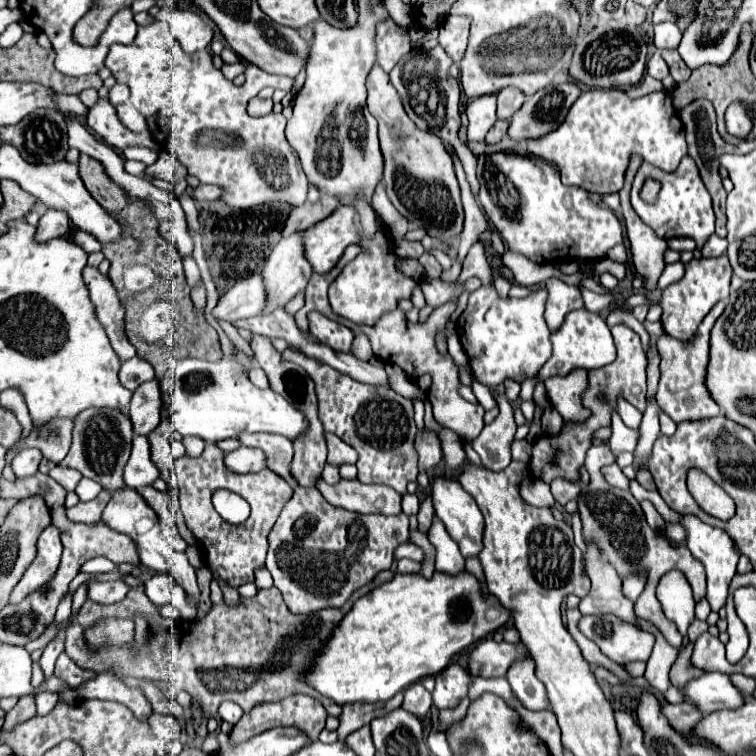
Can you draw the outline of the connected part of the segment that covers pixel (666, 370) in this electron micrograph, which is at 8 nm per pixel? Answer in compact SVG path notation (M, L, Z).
M718 302L710 314L702 320L702 324L698 326L696 334L688 340L676 340L668 334L658 338L658 352L660 352L660 384L658 384L658 392L656 392L656 400L660 404L660 408L676 422L694 422L694 420L704 420L704 418L716 418L720 416L720 408L716 406L716 402L712 402L712 398L708 398L708 390L704 390L704 366L708 364L708 338L710 338L710 330L716 322L716 318L724 312L726 302Z

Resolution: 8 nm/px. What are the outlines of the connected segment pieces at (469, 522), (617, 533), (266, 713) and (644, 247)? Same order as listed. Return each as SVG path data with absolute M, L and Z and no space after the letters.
M436 476L432 484L432 504L436 516L444 522L448 534L452 540L460 546L462 556L478 556L480 546L482 546L482 530L484 530L484 520L480 514L480 508L476 506L476 500L466 494L466 490L460 486L458 480L452 480L448 476Z
M604 440L602 446L594 446L588 450L586 454L586 470L590 474L590 486L584 488L586 494L578 496L578 510L580 510L580 518L584 524L584 538L586 540L596 540L596 544L602 548L604 556L612 562L612 566L618 570L618 574L624 578L636 570L648 568L648 582L644 592L640 594L640 598L634 602L634 610L638 614L638 618L652 622L668 640L670 646L680 648L682 646L682 634L676 630L676 626L672 622L668 622L664 618L664 612L660 610L660 602L656 600L656 586L660 576L664 576L664 572L668 570L680 570L686 574L692 590L694 590L694 600L700 600L706 596L706 576L704 576L704 566L700 566L700 562L696 558L692 558L688 548L674 548L668 542L664 542L662 534L652 530L644 518L644 512L638 504L638 500L632 496L632 492L628 490L620 490L614 488L612 484L606 484L604 480L604 490L600 490L600 468L606 464L616 462L608 440Z
M292 694L292 696L288 696L280 702L260 702L250 712L244 712L240 722L234 726L230 740L232 740L232 744L238 746L238 744L250 740L256 734L262 734L264 730L270 730L270 728L276 728L276 726L296 726L296 728L304 730L308 734L308 738L314 742L314 740L318 740L318 734L324 730L326 716L328 714L318 700L314 700L306 694Z
M632 154L628 170L626 170L624 188L620 190L620 204L622 204L632 264L636 268L636 274L644 280L644 290L650 292L656 288L658 278L664 272L664 266L666 266L664 252L668 250L668 244L666 240L656 238L656 234L652 234L652 230L648 230L648 226L644 226L640 218L636 218L636 212L630 206L630 188L632 188L632 180L640 164L642 164L642 158L638 154Z

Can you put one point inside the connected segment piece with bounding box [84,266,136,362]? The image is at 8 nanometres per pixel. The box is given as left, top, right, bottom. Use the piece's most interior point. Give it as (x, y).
(109, 311)

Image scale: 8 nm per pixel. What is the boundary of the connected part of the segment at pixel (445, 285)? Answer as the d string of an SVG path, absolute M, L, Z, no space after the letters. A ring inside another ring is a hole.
M476 277L470 278L458 285L456 285L455 282L444 282L440 278L424 278L422 284L420 284L426 302L428 302L433 309L449 300L457 299L464 290L471 293L479 287L480 280Z

